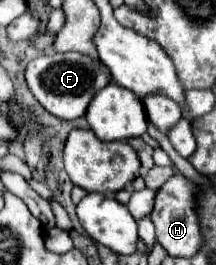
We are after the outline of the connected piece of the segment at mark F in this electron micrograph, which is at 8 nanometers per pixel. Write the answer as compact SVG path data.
M46 52L32 60L26 68L26 82L36 100L56 118L76 120L84 116L90 100L112 80L110 70L100 62L80 52Z

